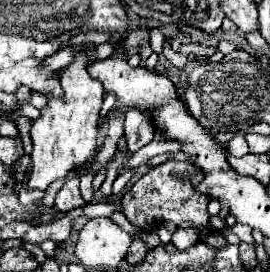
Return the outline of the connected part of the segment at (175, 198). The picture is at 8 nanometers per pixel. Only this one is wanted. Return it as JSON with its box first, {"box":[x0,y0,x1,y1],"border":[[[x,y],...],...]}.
{"box":[121,160,225,246],"border":[[[167,160],[159,166],[149,168],[147,174],[143,174],[129,192],[123,194],[121,204],[123,204],[123,214],[129,222],[133,222],[139,230],[153,230],[161,222],[175,222],[179,228],[191,228],[197,226],[201,228],[201,240],[211,244],[211,246],[225,246],[225,238],[217,232],[217,236],[209,236],[207,222],[207,204],[209,198],[205,194],[197,194],[193,188],[195,184],[201,182],[201,170],[195,166],[189,166],[189,162],[179,162],[179,160]]]}

